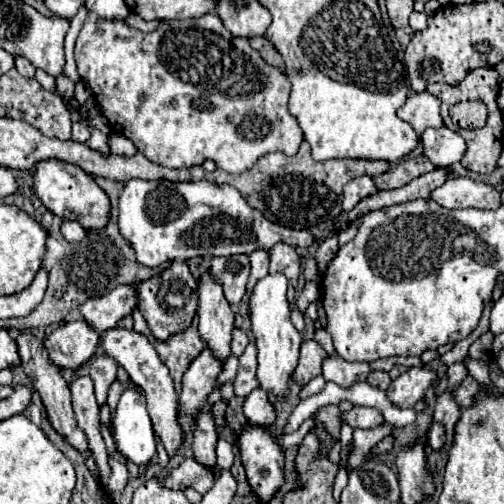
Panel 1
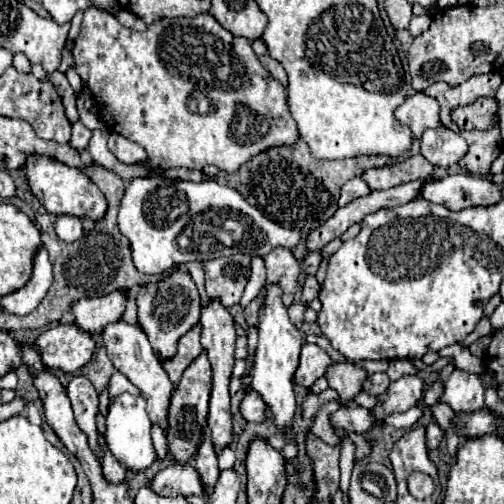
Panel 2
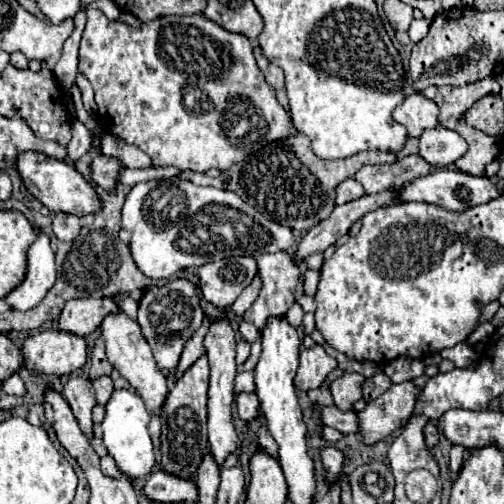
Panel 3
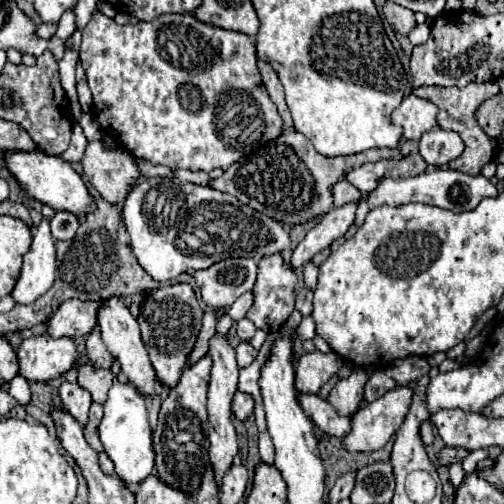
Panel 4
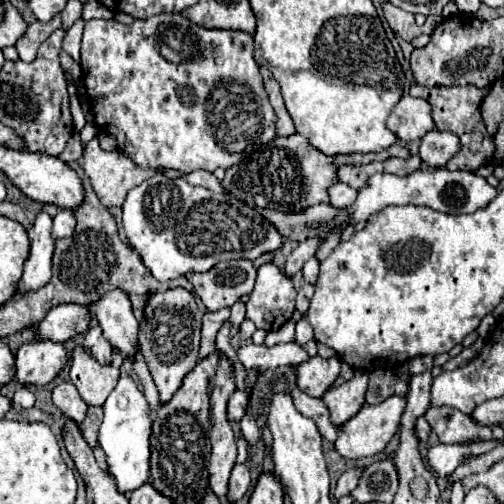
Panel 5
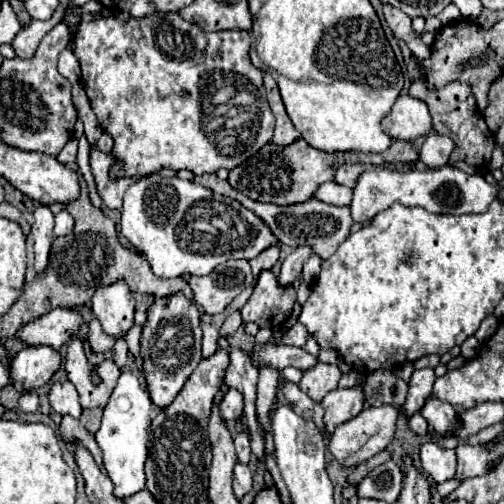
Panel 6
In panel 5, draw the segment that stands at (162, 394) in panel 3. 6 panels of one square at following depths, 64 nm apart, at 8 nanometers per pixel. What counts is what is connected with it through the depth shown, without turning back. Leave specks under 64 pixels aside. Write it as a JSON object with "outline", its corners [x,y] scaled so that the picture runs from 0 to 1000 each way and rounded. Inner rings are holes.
{"outline":[[[230,571],[222,579],[210,579],[198,595],[190,595],[183,611],[206,671],[222,687],[230,687],[246,706],[258,710],[274,675],[274,635],[262,623],[262,599],[254,583]]]}

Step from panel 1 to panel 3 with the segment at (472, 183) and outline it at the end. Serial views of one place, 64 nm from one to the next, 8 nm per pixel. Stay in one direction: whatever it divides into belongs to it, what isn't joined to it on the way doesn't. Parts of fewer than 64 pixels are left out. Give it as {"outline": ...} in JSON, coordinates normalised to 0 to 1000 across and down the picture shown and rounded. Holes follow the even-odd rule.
{"outline":[[[861,337],[849,349],[813,357],[790,381],[794,381],[794,401],[817,401],[817,397],[849,401],[849,405],[865,405],[897,421],[921,421],[944,405],[960,405],[992,389],[988,373],[964,349],[929,349],[913,337]]]}

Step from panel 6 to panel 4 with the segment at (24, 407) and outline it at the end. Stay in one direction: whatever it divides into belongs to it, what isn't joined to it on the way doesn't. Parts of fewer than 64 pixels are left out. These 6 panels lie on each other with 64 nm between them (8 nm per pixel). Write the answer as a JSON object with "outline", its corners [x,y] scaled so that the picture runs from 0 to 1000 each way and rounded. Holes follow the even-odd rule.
{"outline":[[[32,746],[32,750],[20,758],[20,774],[16,774],[16,778],[20,778],[20,786],[24,786],[36,802],[44,802],[44,806],[60,802],[60,794],[63,794],[56,758],[52,758],[44,746]]]}

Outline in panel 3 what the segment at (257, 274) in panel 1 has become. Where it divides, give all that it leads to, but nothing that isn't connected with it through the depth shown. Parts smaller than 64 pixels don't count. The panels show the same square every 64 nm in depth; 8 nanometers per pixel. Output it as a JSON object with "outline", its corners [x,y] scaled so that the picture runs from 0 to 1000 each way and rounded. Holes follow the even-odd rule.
{"outline":[[[508,548],[504,556],[500,556],[500,563],[472,587],[472,595],[456,607],[456,615],[468,623],[468,627],[484,627],[484,619],[500,607],[500,599],[512,591],[512,575],[516,575],[516,552]]]}

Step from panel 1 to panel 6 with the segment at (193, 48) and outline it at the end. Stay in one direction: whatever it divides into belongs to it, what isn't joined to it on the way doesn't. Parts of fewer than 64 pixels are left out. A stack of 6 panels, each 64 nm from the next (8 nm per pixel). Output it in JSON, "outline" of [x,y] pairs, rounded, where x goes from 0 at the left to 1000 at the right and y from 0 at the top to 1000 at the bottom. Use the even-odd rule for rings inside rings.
{"outline":[[[313,24],[302,32],[286,36],[258,36],[242,44],[238,36],[198,36],[187,44],[159,44],[147,75],[143,75],[143,103],[159,119],[163,135],[163,171],[171,179],[171,190],[179,198],[179,214],[187,218],[198,254],[222,270],[226,290],[222,290],[222,317],[226,325],[218,329],[218,349],[222,353],[262,353],[262,349],[302,349],[321,333],[341,333],[341,337],[377,337],[385,345],[421,345],[437,333],[460,337],[476,329],[492,310],[504,310],[524,286],[536,282],[540,262],[544,262],[544,230],[536,222],[536,210],[528,202],[528,179],[524,179],[524,151],[512,135],[500,131],[492,115],[496,99],[496,63],[488,60],[440,60],[440,63],[405,63],[381,44],[361,40],[349,24]]]}

